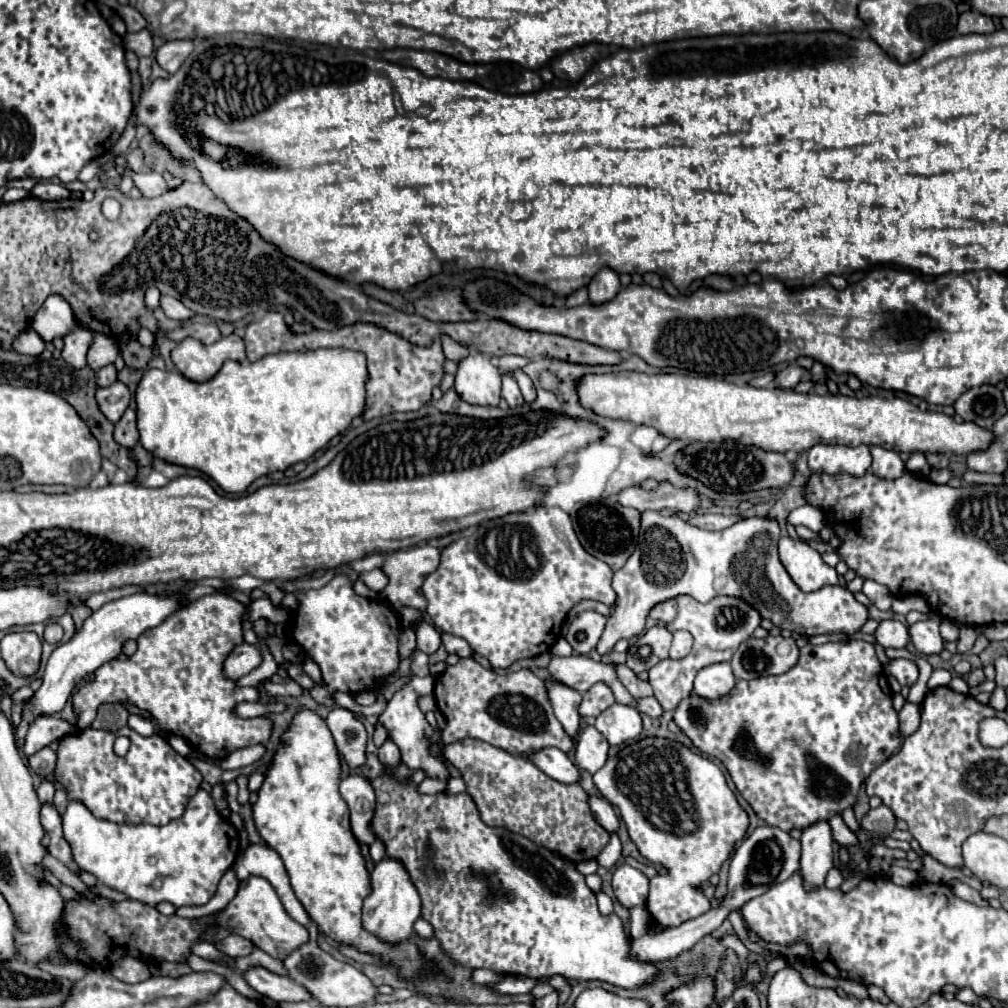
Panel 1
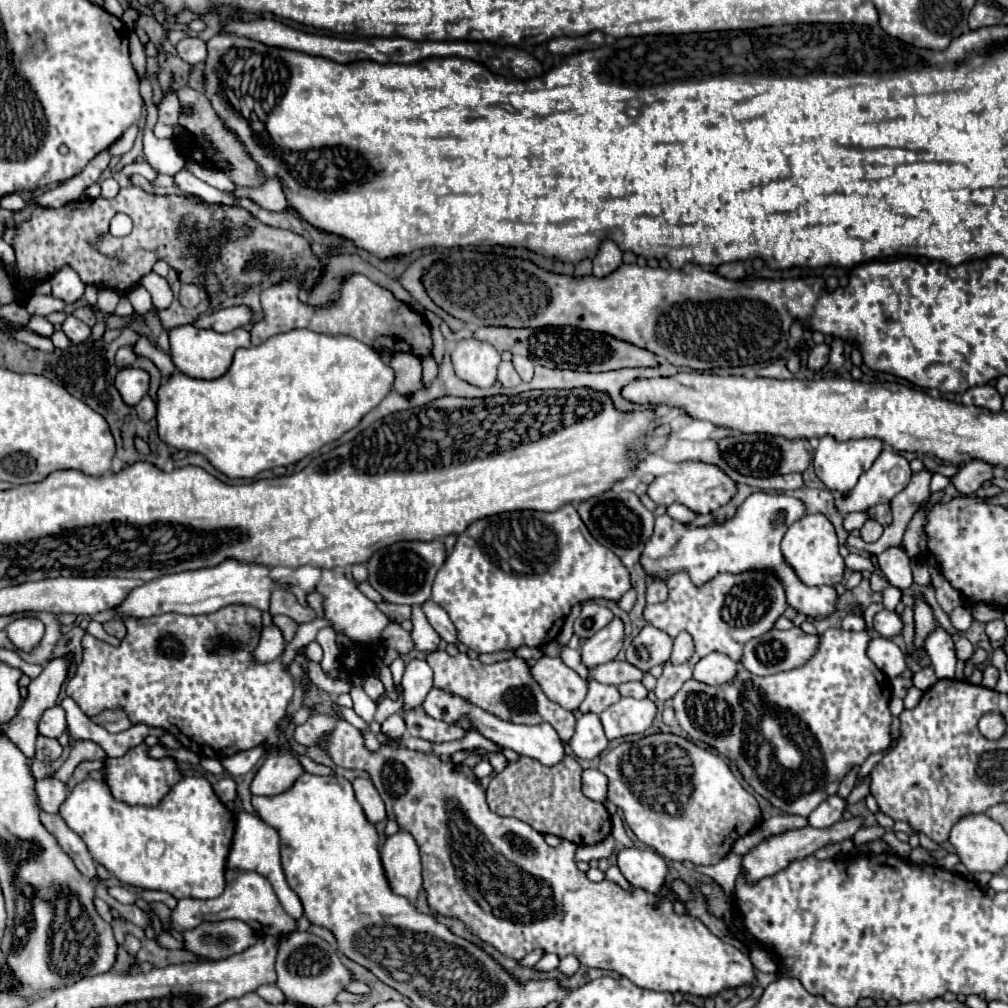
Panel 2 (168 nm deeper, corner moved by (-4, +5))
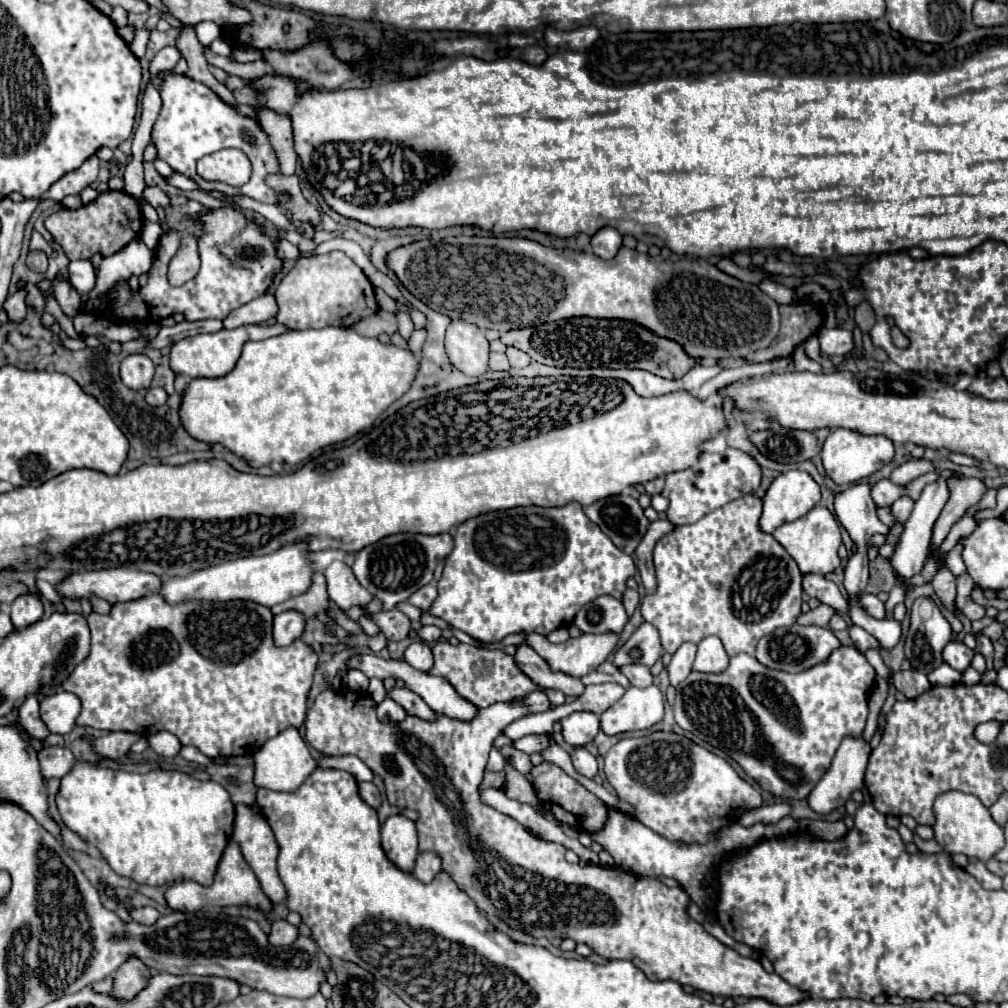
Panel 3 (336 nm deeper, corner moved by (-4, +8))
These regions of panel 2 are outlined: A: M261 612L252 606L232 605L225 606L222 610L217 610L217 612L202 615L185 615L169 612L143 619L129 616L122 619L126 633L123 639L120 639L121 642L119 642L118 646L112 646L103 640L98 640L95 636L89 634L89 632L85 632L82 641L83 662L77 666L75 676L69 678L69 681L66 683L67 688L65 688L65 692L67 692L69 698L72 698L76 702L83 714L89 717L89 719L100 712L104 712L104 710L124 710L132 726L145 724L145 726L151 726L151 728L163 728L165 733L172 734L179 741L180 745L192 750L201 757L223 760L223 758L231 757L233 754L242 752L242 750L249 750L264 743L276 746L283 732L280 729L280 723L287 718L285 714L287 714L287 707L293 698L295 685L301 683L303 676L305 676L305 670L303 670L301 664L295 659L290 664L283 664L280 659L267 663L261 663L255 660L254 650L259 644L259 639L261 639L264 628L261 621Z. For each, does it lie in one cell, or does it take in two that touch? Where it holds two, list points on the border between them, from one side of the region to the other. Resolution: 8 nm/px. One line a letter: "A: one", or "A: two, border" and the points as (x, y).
A: one

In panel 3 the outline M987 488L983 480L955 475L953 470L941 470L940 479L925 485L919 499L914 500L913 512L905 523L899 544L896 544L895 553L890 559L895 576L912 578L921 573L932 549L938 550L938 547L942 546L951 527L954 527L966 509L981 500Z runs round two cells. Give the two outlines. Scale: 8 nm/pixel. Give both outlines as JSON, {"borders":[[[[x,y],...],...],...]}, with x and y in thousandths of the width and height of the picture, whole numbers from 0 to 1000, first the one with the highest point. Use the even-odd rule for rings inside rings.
{"borders":[[[[934,466],[933,475],[918,481],[912,495],[907,496],[906,508],[898,519],[896,530],[893,531],[892,540],[889,540],[888,549],[886,549],[883,555],[885,567],[887,567],[888,571],[905,573],[917,564],[920,553],[924,552],[925,549],[924,538],[926,523],[934,510],[934,506],[936,506],[939,496],[941,496],[942,489],[939,474],[946,471],[945,466]]],[[[946,471],[939,474],[941,496],[928,518],[925,527],[924,545],[931,546],[939,533],[939,529],[946,523],[958,505],[967,502],[980,483],[973,475]]]]}

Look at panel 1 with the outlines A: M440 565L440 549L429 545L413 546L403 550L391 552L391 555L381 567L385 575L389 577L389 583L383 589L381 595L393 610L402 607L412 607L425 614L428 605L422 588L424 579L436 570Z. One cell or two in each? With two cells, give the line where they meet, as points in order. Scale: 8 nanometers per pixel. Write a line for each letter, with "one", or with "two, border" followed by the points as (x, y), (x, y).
A: one

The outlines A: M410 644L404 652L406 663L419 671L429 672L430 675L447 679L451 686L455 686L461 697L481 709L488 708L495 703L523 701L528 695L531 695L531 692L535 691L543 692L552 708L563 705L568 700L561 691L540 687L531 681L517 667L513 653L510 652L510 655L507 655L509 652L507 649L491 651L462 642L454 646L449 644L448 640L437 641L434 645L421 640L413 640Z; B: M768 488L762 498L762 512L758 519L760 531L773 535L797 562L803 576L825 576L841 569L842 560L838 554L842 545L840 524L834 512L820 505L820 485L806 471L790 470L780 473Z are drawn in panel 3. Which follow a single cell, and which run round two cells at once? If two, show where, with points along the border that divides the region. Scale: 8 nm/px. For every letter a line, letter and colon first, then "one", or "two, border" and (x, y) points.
A: two, border (433, 645), (433, 664), (430, 671)
B: two, border (819, 504), (815, 504), (805, 514), (794, 520), (783, 522), (771, 533)

